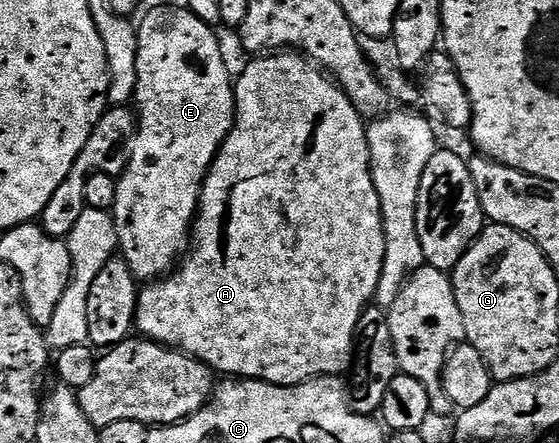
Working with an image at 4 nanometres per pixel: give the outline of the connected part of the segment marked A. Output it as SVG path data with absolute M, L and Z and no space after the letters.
M274 51L269 55L258 55L250 59L250 62L243 67L242 74L239 77L237 74L236 80L234 81L234 126L230 128L230 133L224 139L222 148L215 155L210 173L206 176L206 182L202 185L202 197L198 201L198 216L194 218L192 236L188 242L188 252L179 260L173 271L167 273L165 277L159 280L149 282L139 292L138 310L134 316L136 329L141 336L147 337L149 341L159 341L160 344L167 345L170 349L179 349L181 353L187 353L188 356L195 357L200 363L207 365L208 368L214 370L215 374L225 375L230 379L253 379L255 381L263 381L264 383L272 383L273 385L299 385L305 381L311 381L314 377L342 375L351 368L354 350L354 332L357 329L360 317L372 305L372 302L375 300L373 297L378 293L378 284L381 283L382 276L387 272L384 267L385 250L386 240L384 239L384 223L382 222L380 195L376 191L374 174L370 167L368 125L362 114L356 111L352 99L348 99L348 95L338 86L338 82L325 69L315 65L309 57L297 51Z

